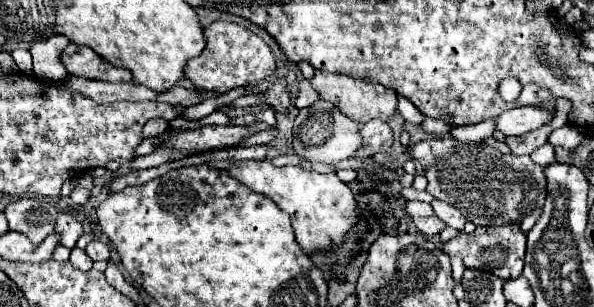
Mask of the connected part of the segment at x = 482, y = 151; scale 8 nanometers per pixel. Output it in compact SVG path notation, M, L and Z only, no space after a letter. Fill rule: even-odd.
M438 137L408 147L408 155L418 159L426 171L426 191L434 199L442 199L460 211L474 225L520 223L528 213L542 209L546 197L546 177L530 157L504 155L486 143L466 145L454 137Z

